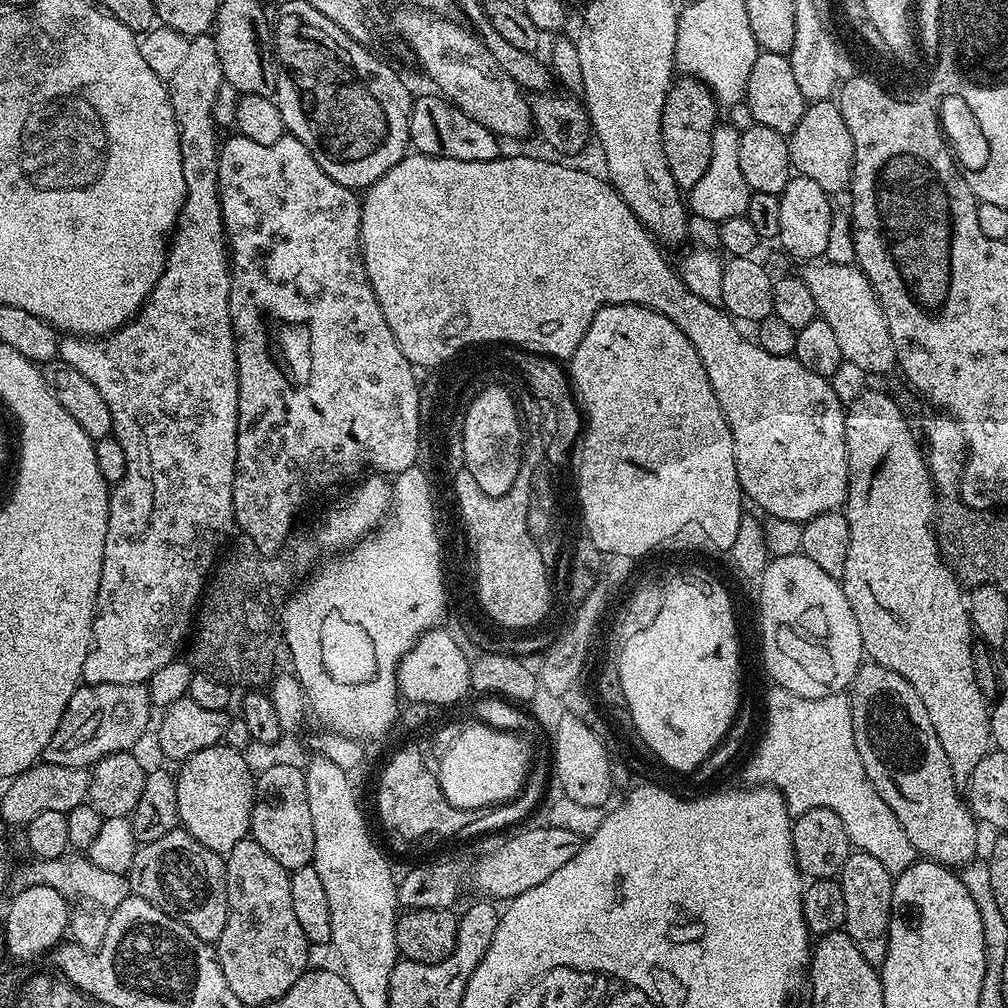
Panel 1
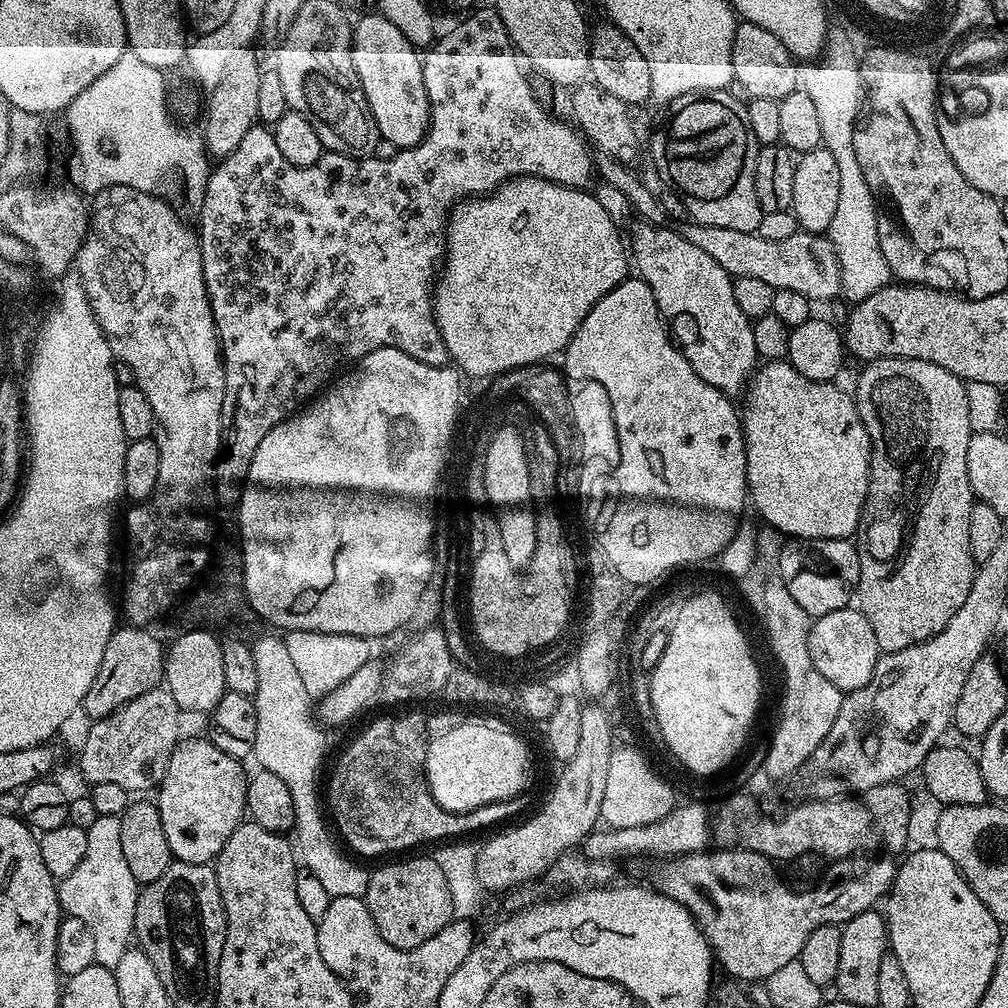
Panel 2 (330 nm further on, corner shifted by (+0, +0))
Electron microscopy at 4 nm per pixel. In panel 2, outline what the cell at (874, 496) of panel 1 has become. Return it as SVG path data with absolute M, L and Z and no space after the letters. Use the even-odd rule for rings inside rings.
M885 356L879 360L874 360L863 365L864 368L860 372L860 377L856 380L856 392L854 391L854 399L856 401L856 409L858 414L862 418L862 422L870 422L870 388L876 386L878 380L884 380L884 378L904 378L908 380L908 376L912 378L912 382L916 384L916 388L920 388L920 392L924 390L924 394L930 398L932 394L932 408L940 408L940 406L950 406L954 410L954 424L946 424L946 418L944 418L944 430L932 430L932 428L926 428L926 434L920 436L918 442L905 442L901 439L898 444L900 452L903 453L902 458L922 458L924 464L926 464L926 480L918 482L918 490L911 490L910 495L906 500L906 507L910 510L910 518L903 527L892 532L872 532L865 527L862 532L863 539L868 544L861 543L859 545L860 550L860 586L858 589L858 607L861 614L870 622L870 626L874 630L874 636L878 642L881 653L897 652L898 650L906 650L906 646L914 646L918 642L928 640L934 634L938 634L946 626L946 622L950 622L950 618L954 618L954 614L958 614L958 606L962 606L962 602L966 602L966 594L970 594L970 586L974 582L974 574L978 567L975 560L973 560L970 554L970 510L974 503L974 497L972 494L972 488L970 487L970 478L966 474L966 446L970 446L970 438L974 435L972 427L970 426L970 402L966 398L965 381L960 380L954 374L950 374L950 370L942 370L942 366L934 366L934 362L922 362L921 360L915 360L914 358L894 358L893 356Z

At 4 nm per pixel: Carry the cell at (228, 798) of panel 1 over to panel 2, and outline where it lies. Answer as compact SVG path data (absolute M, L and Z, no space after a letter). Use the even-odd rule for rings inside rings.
M192 736L189 740L184 738L177 743L170 754L166 774L158 785L160 797L155 797L154 800L162 814L162 830L166 830L166 842L170 842L170 850L176 860L191 864L212 864L222 846L226 846L226 838L234 834L234 830L246 816L249 773L244 772L244 766L230 754L222 754L222 750L218 750L218 746L214 746L207 738L199 740L198 737Z

